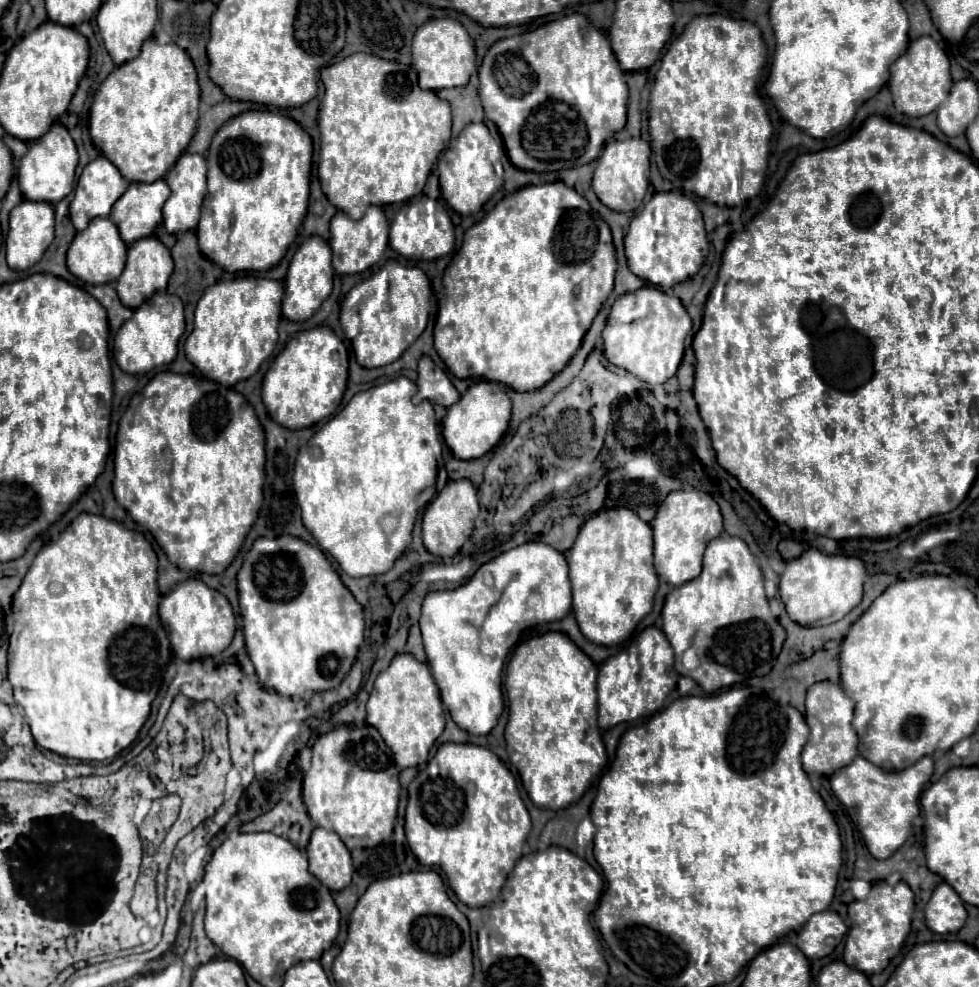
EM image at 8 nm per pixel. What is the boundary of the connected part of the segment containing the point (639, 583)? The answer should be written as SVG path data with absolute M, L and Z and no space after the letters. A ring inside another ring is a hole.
M625 507L603 509L581 527L567 555L573 585L573 615L581 633L597 645L619 645L651 611L658 588L649 523Z

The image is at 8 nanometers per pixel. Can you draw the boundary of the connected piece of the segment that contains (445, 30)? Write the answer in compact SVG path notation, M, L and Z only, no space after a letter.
M431 19L421 25L413 37L413 69L419 73L421 89L447 89L463 87L469 81L469 75L475 71L475 45L467 29L455 19Z

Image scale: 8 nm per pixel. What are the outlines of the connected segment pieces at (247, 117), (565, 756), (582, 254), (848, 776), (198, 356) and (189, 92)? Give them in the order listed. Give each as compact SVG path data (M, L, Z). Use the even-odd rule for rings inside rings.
M245 111L229 119L215 133L207 153L207 199L197 225L199 251L229 273L275 267L307 213L311 157L311 137L285 115Z
M545 633L521 643L506 667L504 686L509 697L509 723L505 729L507 753L531 801L541 809L563 809L579 801L597 777L605 763L607 753L597 727L598 668L567 635Z
M563 181L547 183L547 185L527 185L511 195L507 195L505 199L501 199L493 211L465 231L461 251L453 257L453 261L449 263L449 267L443 273L443 299L438 300L434 347L437 349L439 357L445 361L445 365L449 367L449 371L459 379L467 379L469 375L473 375L479 379L503 383L517 393L529 393L529 391L541 389L569 363L569 359L581 347L581 341L583 341L587 329L591 327L595 315L607 301L609 293L613 291L615 269L617 269L617 259L615 259L611 231L599 219L599 215L591 209L591 205L585 201L585 197L581 197L573 187L567 187Z
M855 757L853 763L831 775L831 791L845 805L848 815L865 839L865 847L875 859L891 857L907 841L913 819L919 815L923 787L931 779L931 773L931 757L921 757L915 765L899 773L885 773L867 759Z
M241 277L233 281L219 281L211 285L197 303L193 331L185 341L187 359L209 379L219 381L221 385L233 387L237 381L249 379L257 373L259 365L273 353L277 343L277 325L281 319L281 299L283 283L261 277Z
M147 39L139 57L115 67L99 85L91 105L89 133L95 147L127 181L151 183L163 179L189 145L197 111L199 83L189 55L175 43L159 45L155 39Z

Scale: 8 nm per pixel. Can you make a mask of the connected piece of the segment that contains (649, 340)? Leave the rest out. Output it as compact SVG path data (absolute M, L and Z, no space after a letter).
M641 287L635 293L625 293L611 307L603 329L605 357L609 363L633 373L645 383L665 383L679 369L689 331L691 317L677 297L671 297L657 287Z

